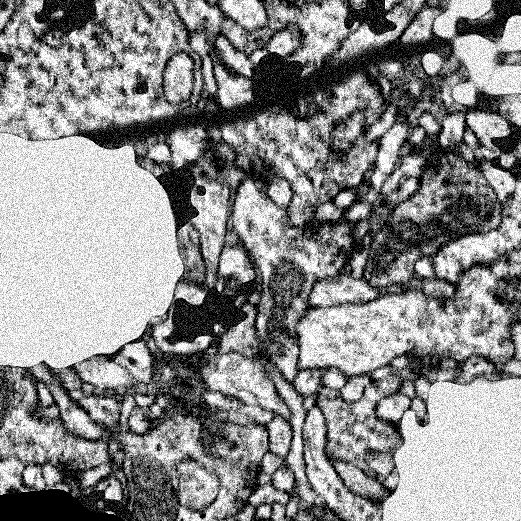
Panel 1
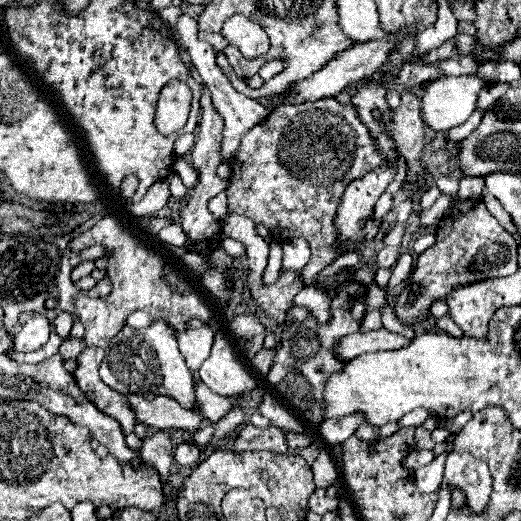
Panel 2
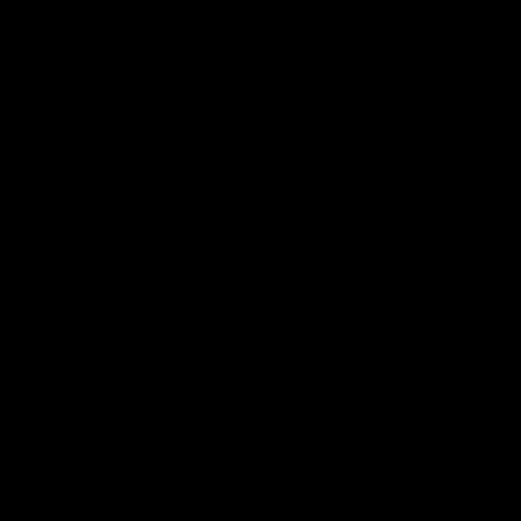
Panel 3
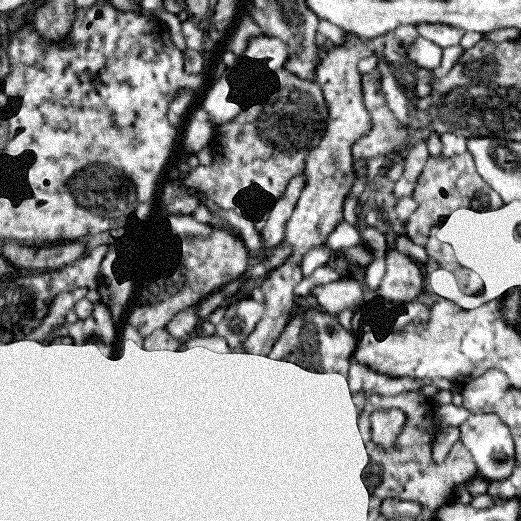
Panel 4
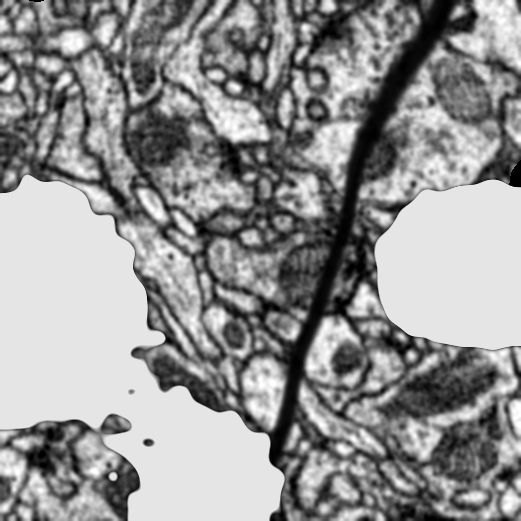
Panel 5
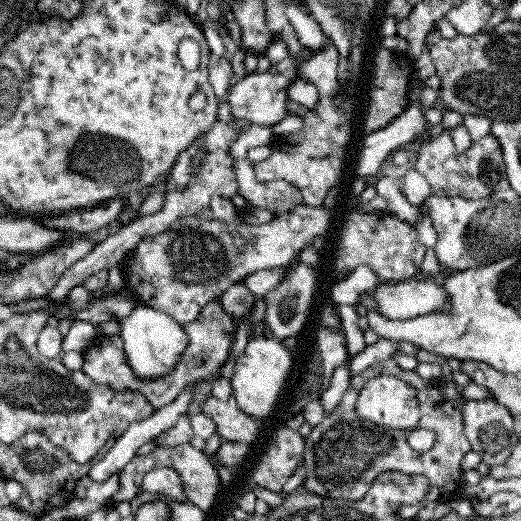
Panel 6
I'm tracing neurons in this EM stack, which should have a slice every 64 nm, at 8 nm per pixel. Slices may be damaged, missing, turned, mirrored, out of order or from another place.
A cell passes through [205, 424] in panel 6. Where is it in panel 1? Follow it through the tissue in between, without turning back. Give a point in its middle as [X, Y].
[140, 422]

